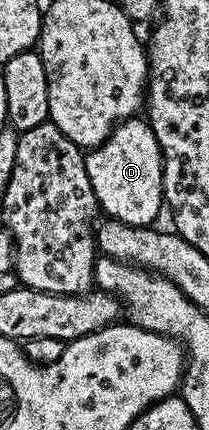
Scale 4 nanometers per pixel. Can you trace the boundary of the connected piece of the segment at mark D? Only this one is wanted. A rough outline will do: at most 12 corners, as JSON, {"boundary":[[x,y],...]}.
{"boundary":[[145,119],[85,154],[107,218],[153,226],[162,148]]}

